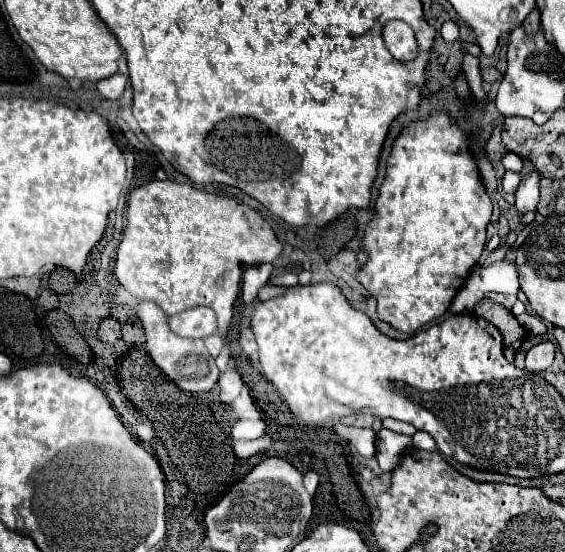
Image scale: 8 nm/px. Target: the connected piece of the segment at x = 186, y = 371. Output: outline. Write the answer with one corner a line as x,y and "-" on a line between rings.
141,302
137,308
139,322
145,330
145,346
151,360
183,390
187,392
209,392
217,384
217,366
213,356
207,352
203,340
189,340
173,334
167,326
163,310
155,302

